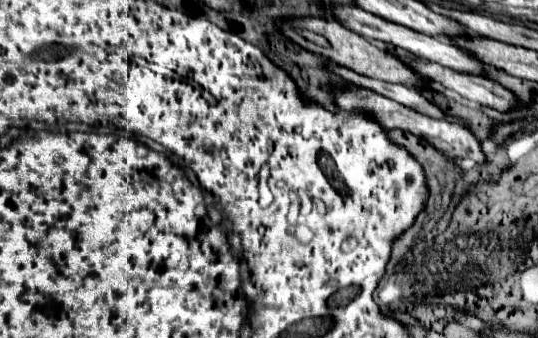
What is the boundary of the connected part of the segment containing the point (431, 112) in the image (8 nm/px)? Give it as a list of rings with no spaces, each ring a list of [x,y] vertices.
[[[329,63],[329,69],[333,73],[337,73],[339,77],[343,77],[343,79],[347,79],[347,81],[359,85],[359,87],[371,89],[371,91],[375,91],[375,93],[379,93],[383,97],[389,97],[389,99],[393,99],[397,103],[403,103],[403,105],[407,105],[407,107],[411,107],[411,109],[415,109],[415,111],[419,111],[423,115],[429,115],[429,117],[435,117],[435,119],[443,119],[443,121],[449,121],[449,123],[459,123],[459,125],[465,123],[459,117],[447,115],[443,109],[439,109],[433,101],[425,99],[415,89],[409,89],[409,87],[403,87],[403,85],[391,85],[391,83],[385,83],[385,81],[377,81],[377,79],[367,79],[367,77],[347,69],[347,67],[339,67],[337,63]]]

